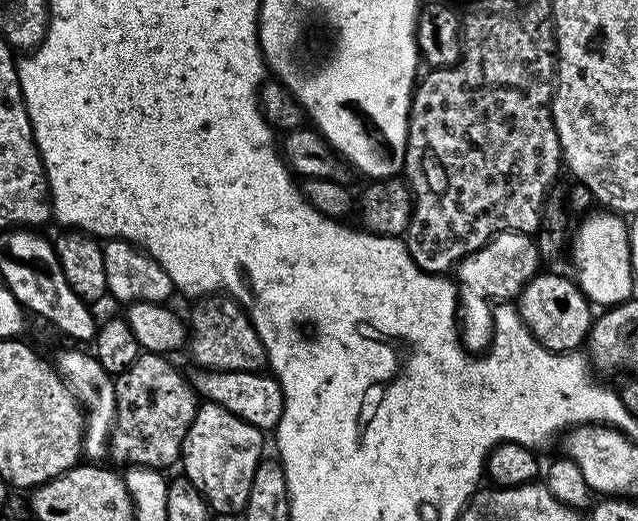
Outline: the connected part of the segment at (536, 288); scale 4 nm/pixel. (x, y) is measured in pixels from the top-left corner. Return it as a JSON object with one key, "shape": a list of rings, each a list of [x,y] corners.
{"shape":[[[539,272],[528,282],[519,295],[519,313],[525,327],[533,333],[533,338],[554,354],[567,354],[589,337],[589,328],[595,317],[591,303],[572,277],[564,274]]]}

